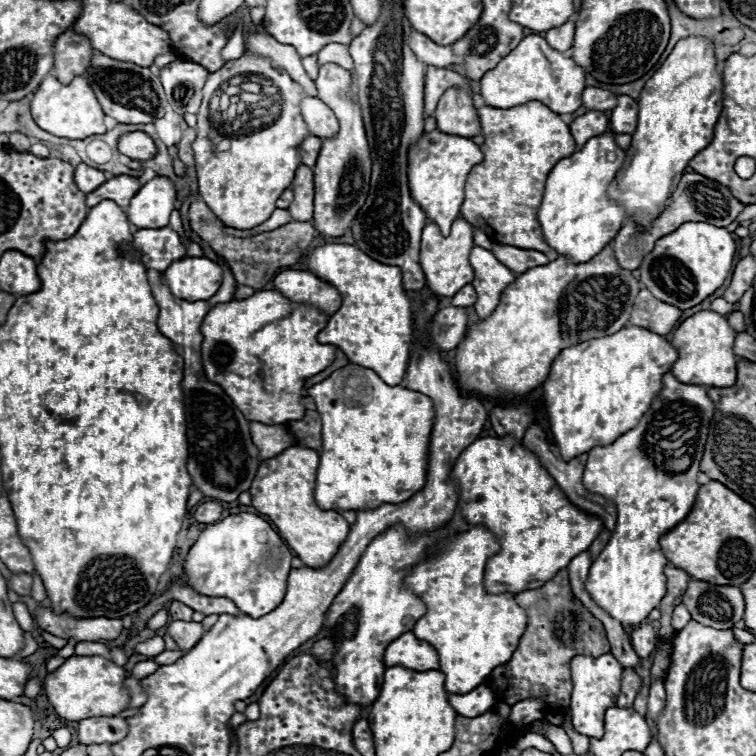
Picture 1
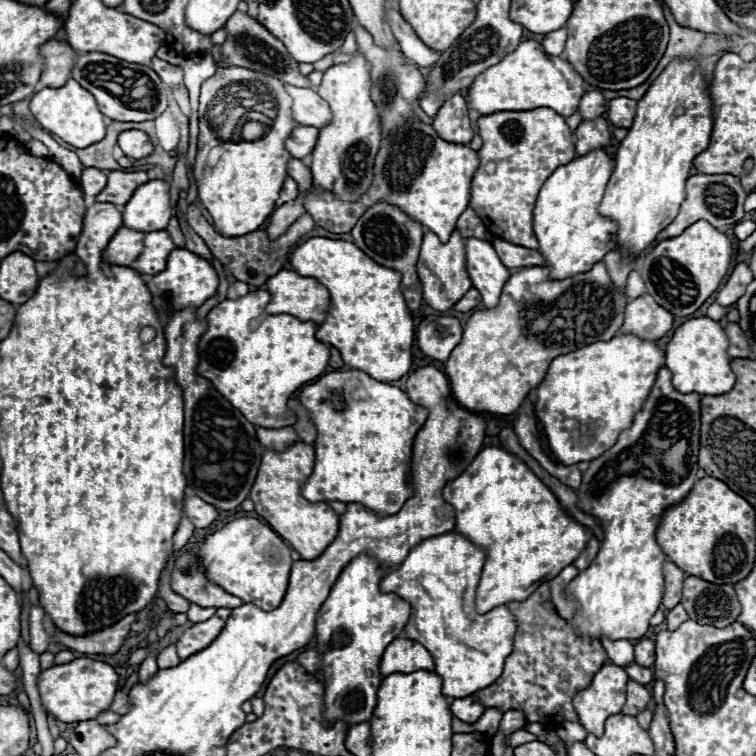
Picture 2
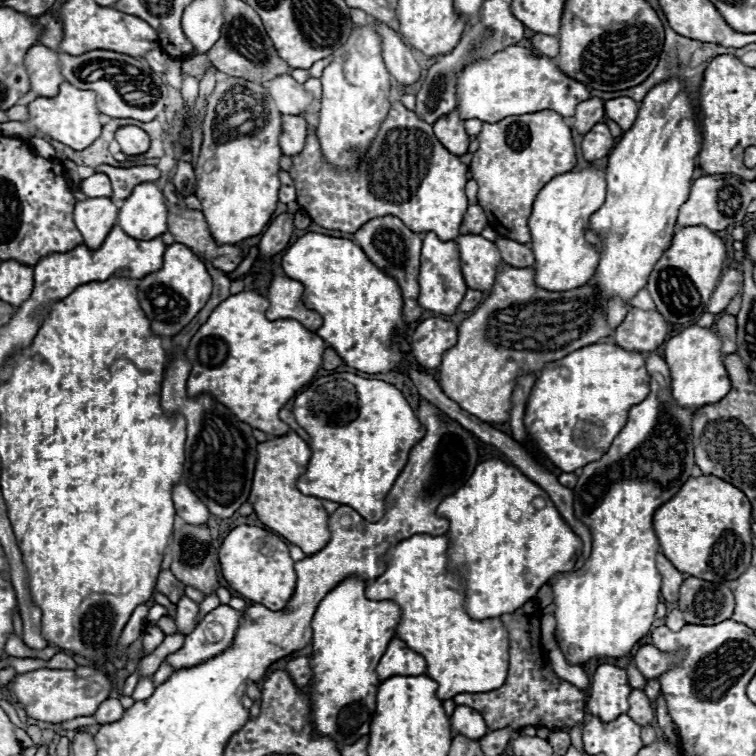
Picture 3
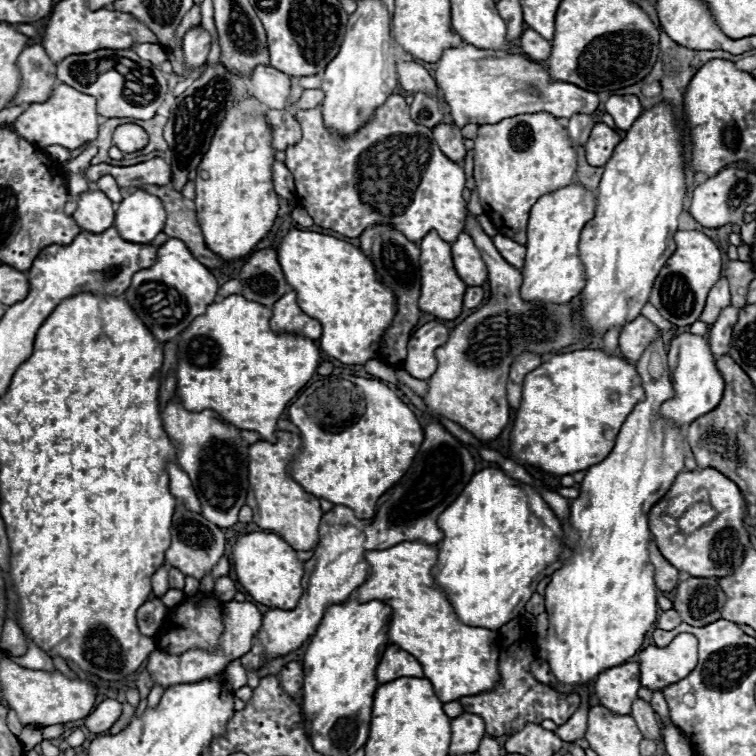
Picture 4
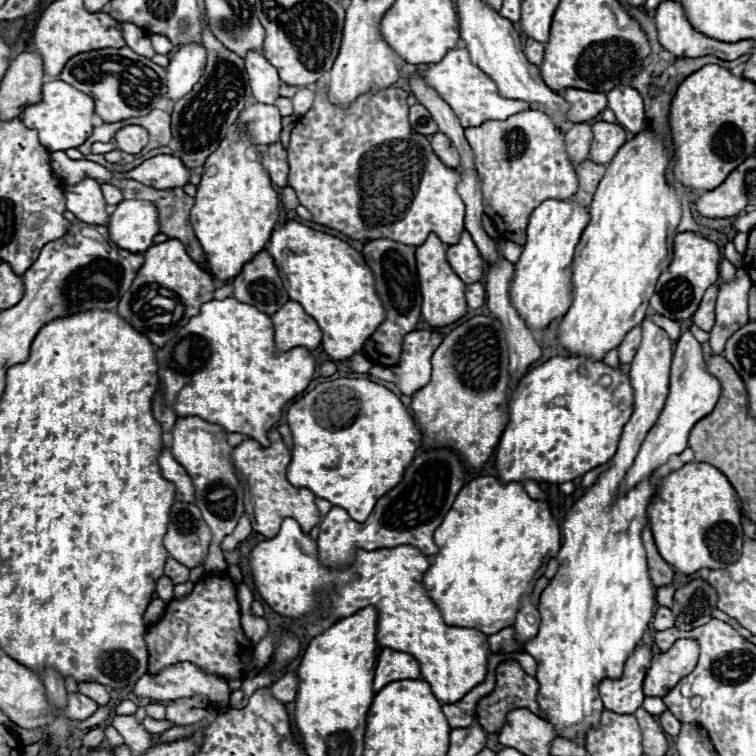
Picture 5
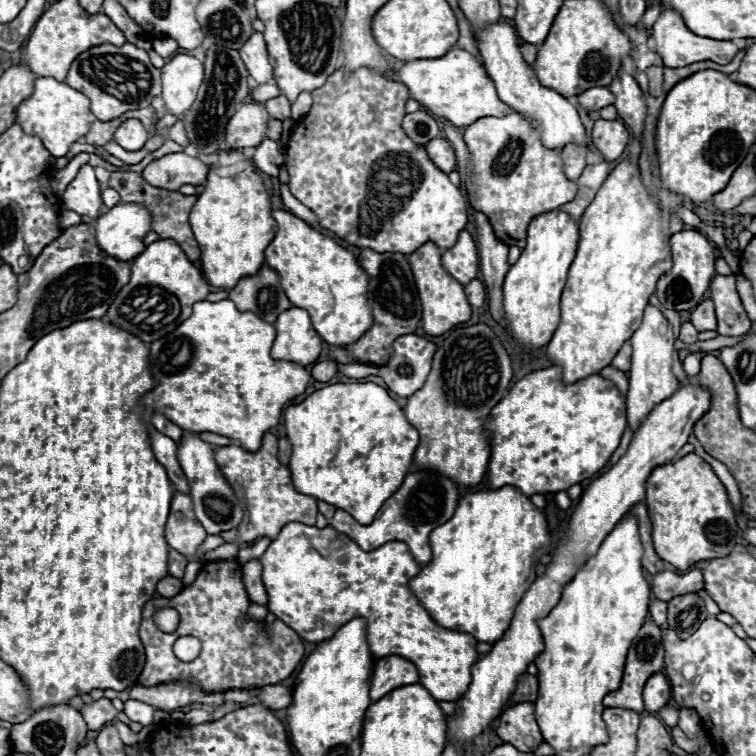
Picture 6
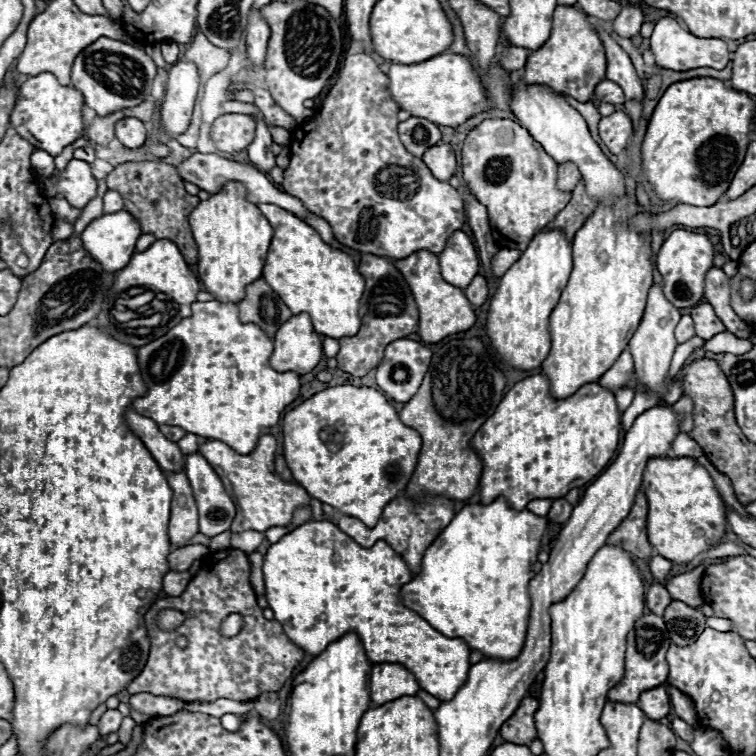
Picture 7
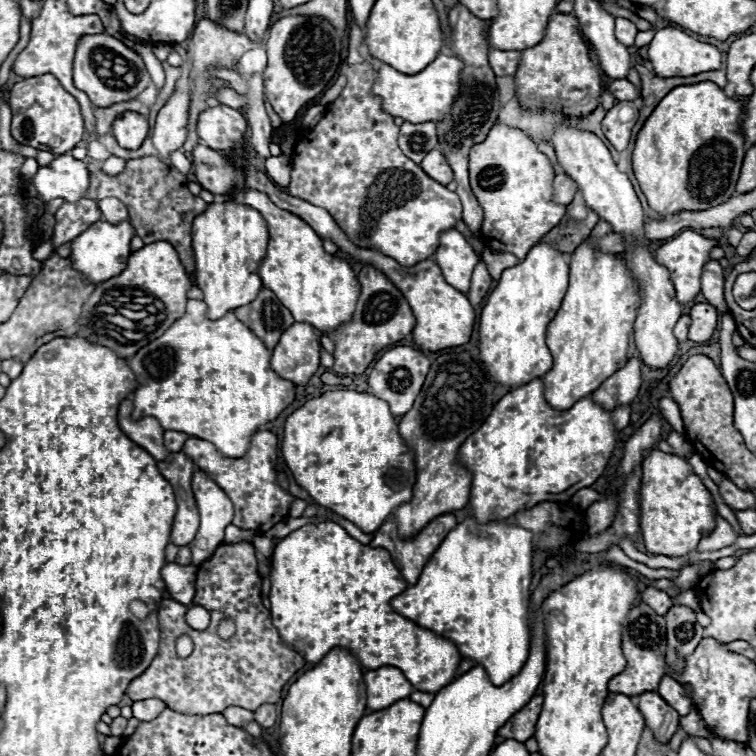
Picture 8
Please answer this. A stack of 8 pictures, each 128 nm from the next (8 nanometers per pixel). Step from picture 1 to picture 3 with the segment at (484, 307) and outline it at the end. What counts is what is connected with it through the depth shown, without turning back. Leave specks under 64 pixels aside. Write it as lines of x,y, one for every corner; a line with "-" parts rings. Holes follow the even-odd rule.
478,234
458,236
456,242
460,252
460,268
468,288
488,292
502,262
496,244

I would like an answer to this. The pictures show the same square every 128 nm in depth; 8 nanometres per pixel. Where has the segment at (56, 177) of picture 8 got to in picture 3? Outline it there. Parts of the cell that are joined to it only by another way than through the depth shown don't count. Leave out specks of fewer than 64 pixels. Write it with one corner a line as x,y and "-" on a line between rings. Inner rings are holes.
110,198
78,200
74,208
74,222
84,236
84,244
92,250
100,248
112,226
116,224
118,208

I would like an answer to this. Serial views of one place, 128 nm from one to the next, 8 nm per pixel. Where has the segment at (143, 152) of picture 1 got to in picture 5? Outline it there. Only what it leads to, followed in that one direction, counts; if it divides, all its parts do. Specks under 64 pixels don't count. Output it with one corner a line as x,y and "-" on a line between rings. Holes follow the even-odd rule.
128,124
116,132
116,144
122,152
138,154
148,144
148,132
138,124

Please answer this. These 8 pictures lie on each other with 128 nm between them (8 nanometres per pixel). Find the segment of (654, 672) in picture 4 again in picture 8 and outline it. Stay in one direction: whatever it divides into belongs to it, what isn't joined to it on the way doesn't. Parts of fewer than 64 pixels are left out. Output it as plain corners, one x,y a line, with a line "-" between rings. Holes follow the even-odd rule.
644,692
638,696
638,710
642,712
646,726
652,730
654,738
662,744
668,744
678,728
680,714
660,698
656,692

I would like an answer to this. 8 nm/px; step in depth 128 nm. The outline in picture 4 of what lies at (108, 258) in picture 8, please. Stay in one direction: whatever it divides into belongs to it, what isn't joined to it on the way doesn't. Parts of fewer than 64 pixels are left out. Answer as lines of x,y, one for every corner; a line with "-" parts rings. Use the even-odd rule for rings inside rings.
138,190
120,202
114,226
126,242
150,244
154,236
162,232
164,222
166,212
162,200
144,190

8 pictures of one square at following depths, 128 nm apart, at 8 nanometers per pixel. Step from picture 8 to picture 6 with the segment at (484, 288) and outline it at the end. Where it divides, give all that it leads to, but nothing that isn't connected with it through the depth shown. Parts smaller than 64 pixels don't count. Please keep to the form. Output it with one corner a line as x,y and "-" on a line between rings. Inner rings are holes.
472,280
464,286
466,290
466,296
468,296
468,302
474,306
474,308
480,308
486,300
486,290
484,290
484,284
480,280

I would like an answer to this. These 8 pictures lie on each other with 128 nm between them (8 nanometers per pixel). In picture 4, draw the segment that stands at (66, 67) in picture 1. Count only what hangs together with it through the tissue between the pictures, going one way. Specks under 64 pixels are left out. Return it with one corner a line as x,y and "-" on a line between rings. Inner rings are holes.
40,44
24,48
16,66
20,70
20,86
10,106
44,102
56,84
56,66
50,62
46,50

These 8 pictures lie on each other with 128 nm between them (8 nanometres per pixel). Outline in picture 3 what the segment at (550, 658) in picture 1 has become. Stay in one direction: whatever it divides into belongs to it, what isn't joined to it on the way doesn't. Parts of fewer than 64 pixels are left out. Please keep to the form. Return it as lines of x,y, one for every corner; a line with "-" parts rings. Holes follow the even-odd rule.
534,600
526,602
522,608
518,608
512,614
504,614
502,618
504,628
508,630
510,640
510,666
508,666
508,678
504,686
492,692
482,694
458,694
454,696
454,702
458,706
468,706
478,710
488,730
502,730
512,728
514,732
520,732
526,726
546,726
546,728
570,728
576,722
584,718
584,702
586,692
578,690
576,686
568,684
566,680
560,680
554,670
542,662
540,652
540,608

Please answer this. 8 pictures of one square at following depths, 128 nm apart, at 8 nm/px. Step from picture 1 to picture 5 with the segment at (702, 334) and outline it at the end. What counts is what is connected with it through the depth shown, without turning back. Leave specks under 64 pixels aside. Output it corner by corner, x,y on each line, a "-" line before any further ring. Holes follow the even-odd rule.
686,330
680,336
680,340
678,340
678,346
676,346
676,352
674,352
674,358
672,358
670,394
666,398
666,406
664,406
658,422
646,434
646,438
644,438
644,442
640,446
640,452
636,456
632,468
626,472
626,476
624,476
624,480
622,480
620,488
618,488
618,494
622,496
628,490
636,488
654,470
664,466
672,454
680,454
688,446
688,434
694,428
694,424
714,410
718,398
720,398
720,382
706,372
706,364
704,364
704,356
702,356
702,346
692,336
692,332

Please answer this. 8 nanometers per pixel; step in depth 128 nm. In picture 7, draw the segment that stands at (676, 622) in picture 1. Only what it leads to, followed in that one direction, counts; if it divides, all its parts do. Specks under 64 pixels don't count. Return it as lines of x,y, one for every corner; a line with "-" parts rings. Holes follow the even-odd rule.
652,584
646,592
646,606
654,612
654,614
664,614
668,602
672,602
668,590
662,584

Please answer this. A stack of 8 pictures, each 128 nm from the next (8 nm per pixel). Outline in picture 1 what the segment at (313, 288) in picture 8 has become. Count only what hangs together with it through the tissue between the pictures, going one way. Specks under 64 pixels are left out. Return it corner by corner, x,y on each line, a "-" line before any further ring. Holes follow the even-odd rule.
324,244
314,248
310,254
304,256
308,272
316,274
320,280
332,284
342,294
340,310
330,316
326,328
318,334
320,344
334,344
338,346
352,364
364,366
374,370
386,384
398,386
404,380
412,344
412,310
410,300
402,288
402,272
398,266
388,266
372,260
362,250
350,244

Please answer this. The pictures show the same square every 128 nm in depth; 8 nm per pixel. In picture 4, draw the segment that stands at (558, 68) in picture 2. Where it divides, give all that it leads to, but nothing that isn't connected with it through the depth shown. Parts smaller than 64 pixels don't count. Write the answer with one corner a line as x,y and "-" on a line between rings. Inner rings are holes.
474,46
444,50
434,78
458,128
464,128
466,124
496,124
504,118
534,112
548,112
556,118
572,118
576,114
592,114
600,104
600,98
594,92
568,82
552,82
544,66
528,60
526,56
492,54
488,50
476,50

